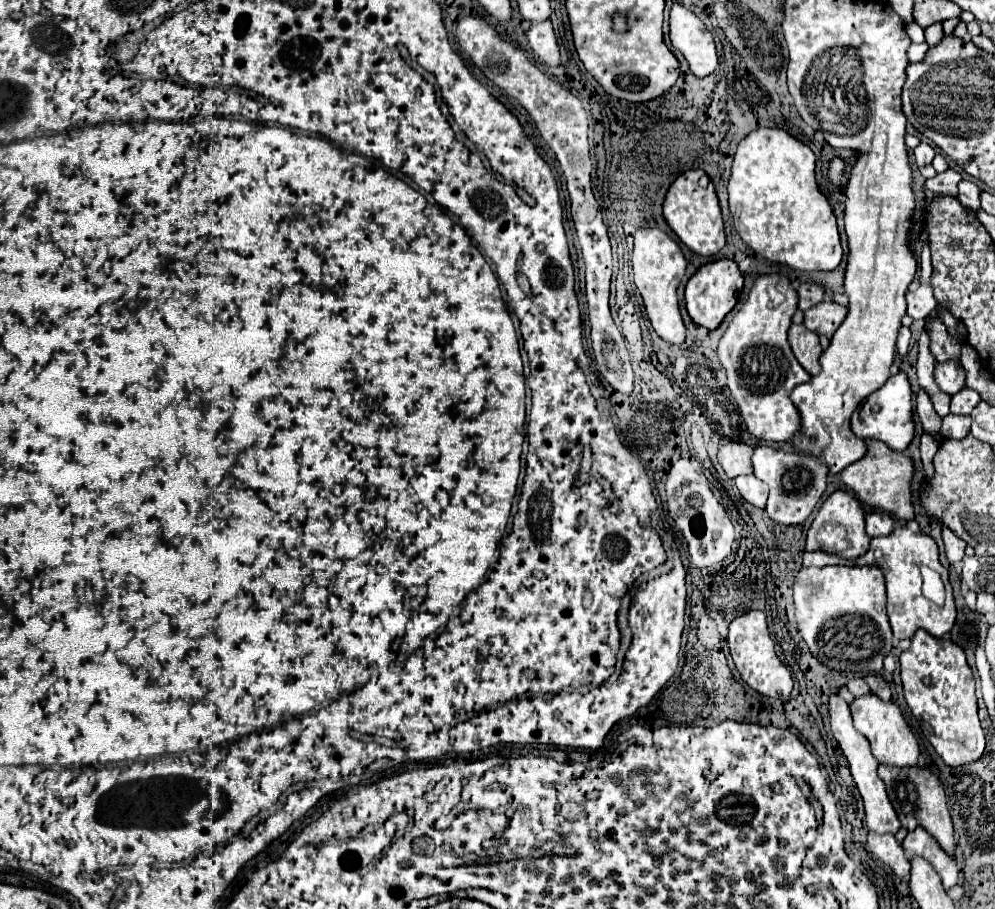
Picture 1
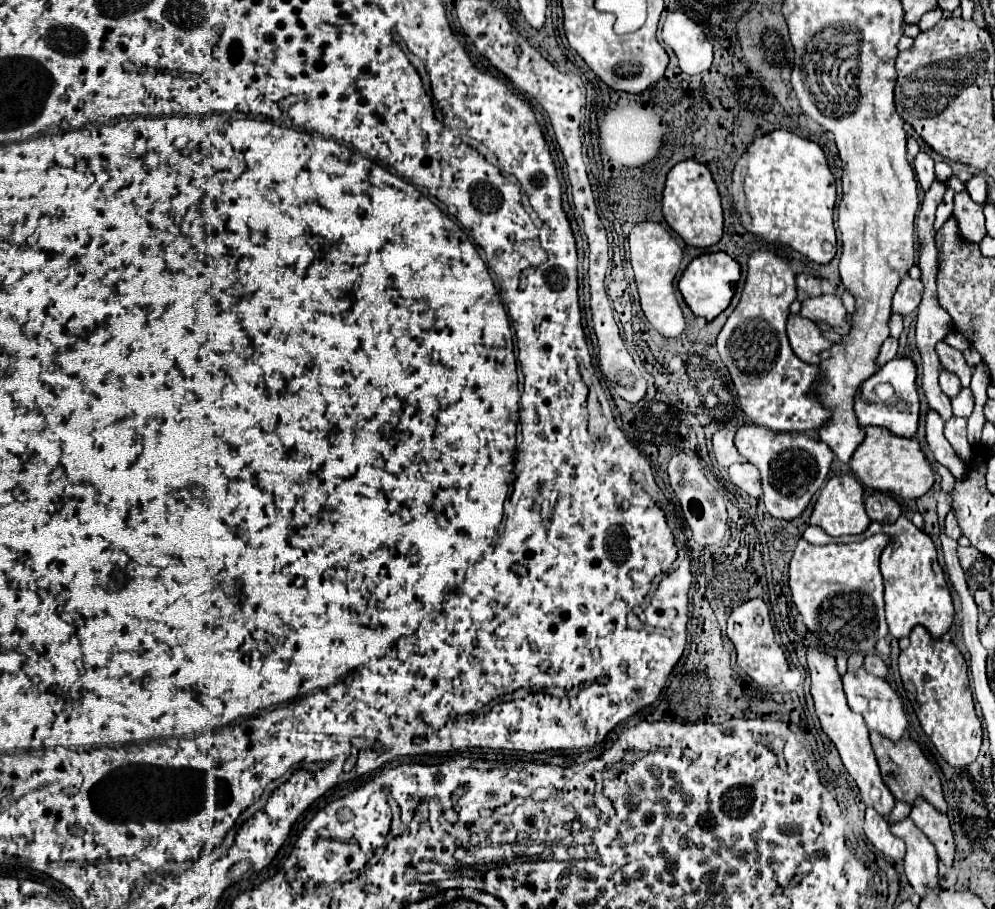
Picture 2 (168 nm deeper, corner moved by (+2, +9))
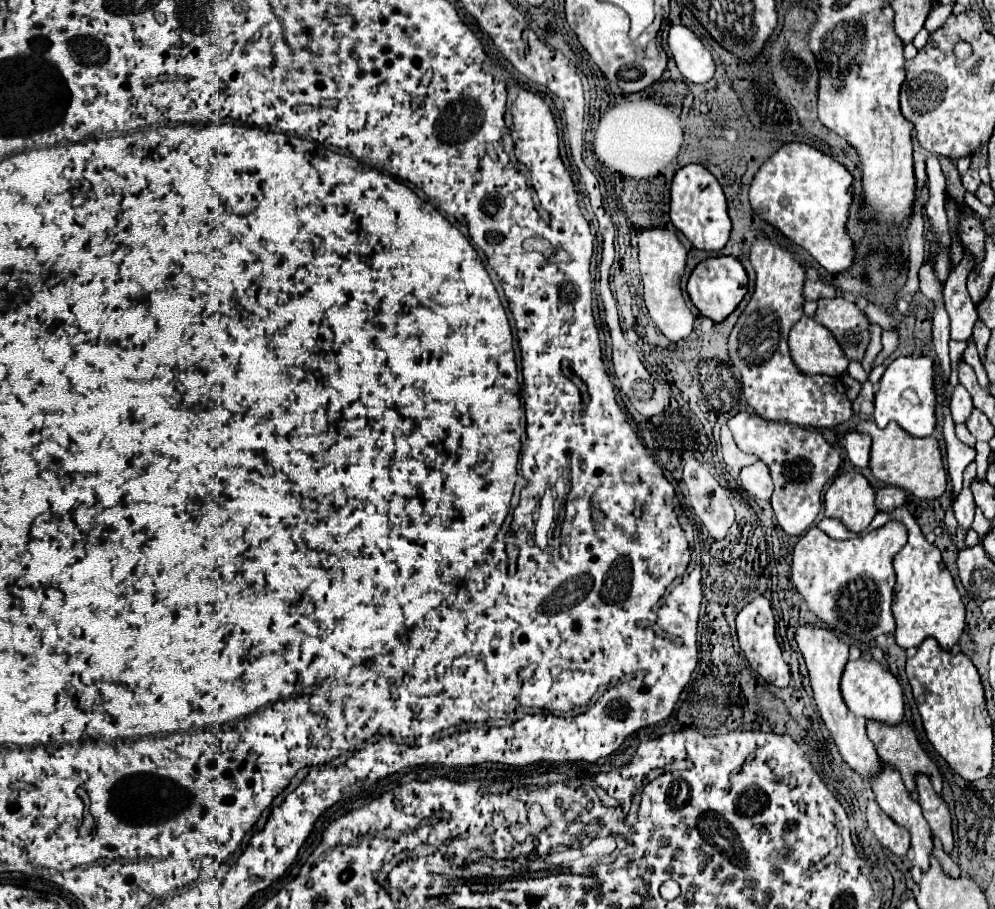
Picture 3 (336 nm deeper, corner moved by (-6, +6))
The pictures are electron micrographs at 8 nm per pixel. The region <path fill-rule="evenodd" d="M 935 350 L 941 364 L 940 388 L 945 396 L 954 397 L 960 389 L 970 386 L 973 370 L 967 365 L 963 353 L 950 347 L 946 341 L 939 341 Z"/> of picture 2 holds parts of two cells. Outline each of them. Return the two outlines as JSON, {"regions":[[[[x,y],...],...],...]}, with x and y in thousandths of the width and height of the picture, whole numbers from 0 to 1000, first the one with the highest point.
{"regions":[[[[944,375],[940,380],[941,389],[944,393],[946,405],[960,410],[966,419],[967,426],[974,426],[978,407],[971,399],[968,388],[955,382],[951,375]]],[[[946,405],[944,411],[945,427],[949,430],[950,436],[956,438],[962,435],[967,428],[967,422],[960,410],[953,409],[953,406]]]]}

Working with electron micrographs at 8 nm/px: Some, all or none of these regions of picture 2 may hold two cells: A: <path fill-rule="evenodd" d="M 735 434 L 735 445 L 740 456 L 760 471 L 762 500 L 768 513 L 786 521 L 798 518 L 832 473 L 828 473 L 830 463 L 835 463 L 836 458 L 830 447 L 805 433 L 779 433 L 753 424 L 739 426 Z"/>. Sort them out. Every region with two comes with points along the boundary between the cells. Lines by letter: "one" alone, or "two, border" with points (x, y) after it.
A: one

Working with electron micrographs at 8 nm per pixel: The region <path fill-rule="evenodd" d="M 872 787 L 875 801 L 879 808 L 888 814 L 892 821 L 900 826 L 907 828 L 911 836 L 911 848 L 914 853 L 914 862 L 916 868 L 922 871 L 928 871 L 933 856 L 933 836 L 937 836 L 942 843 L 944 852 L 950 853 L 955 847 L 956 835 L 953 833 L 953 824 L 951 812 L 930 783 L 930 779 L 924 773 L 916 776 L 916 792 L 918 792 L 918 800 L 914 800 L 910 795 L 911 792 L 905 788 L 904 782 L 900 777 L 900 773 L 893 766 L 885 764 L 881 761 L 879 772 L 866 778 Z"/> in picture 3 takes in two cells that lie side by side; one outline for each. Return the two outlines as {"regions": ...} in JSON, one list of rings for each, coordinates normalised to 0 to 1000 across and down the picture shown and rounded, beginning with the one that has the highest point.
{"regions":[[[[885,837],[883,849],[874,853],[870,857],[874,866],[876,866],[876,872],[878,872],[879,881],[882,883],[883,889],[885,889],[889,895],[892,895],[901,906],[914,913],[921,955],[927,958],[933,958],[936,943],[938,942],[937,914],[935,914],[935,908],[931,904],[931,901],[929,901],[929,897],[927,897],[925,883],[919,880],[915,875],[916,871],[913,871],[910,867],[905,850],[901,848],[897,843]]],[[[924,850],[920,856],[921,871],[925,890],[929,901],[935,908],[935,914],[938,920],[942,920],[947,927],[949,937],[955,938],[960,932],[961,919],[958,916],[958,906],[956,893],[935,861],[935,857],[929,850]]]]}

